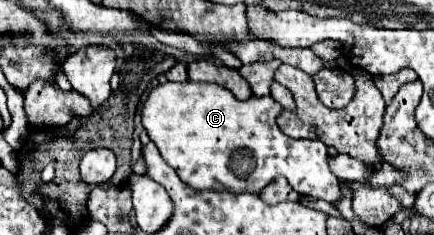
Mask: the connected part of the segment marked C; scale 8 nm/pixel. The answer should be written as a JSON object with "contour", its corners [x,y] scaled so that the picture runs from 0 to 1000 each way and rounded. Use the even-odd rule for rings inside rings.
{"contour":[[[429,345],[429,353],[373,353],[364,370],[355,370],[327,455],[327,532],[341,566],[341,583],[359,609],[369,660],[378,668],[378,685],[406,719],[406,736],[415,745],[415,762],[424,779],[433,779],[442,804],[456,804],[456,813],[470,813],[470,804],[488,804],[488,813],[535,813],[535,821],[562,821],[562,813],[581,813],[581,821],[599,821],[636,745],[659,745],[659,762],[671,796],[687,821],[687,830],[710,830],[724,838],[724,847],[747,847],[756,864],[774,864],[788,847],[788,804],[779,787],[779,762],[765,745],[765,728],[756,719],[756,651],[751,651],[751,626],[742,626],[737,600],[714,600],[714,591],[673,591],[664,574],[654,574],[641,532],[636,532],[636,498],[645,489],[650,455],[645,438],[636,438],[622,404],[613,413],[576,413],[571,430],[548,430],[525,379],[507,370],[507,362],[493,362],[493,353],[452,353],[452,345]]]}

